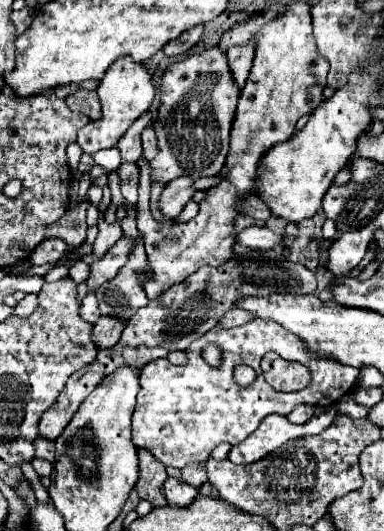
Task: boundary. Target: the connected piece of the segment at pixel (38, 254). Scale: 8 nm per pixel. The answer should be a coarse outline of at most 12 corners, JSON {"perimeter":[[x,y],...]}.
{"perimeter":[[46,239],[32,251],[34,265],[54,263],[68,253],[62,239]]}

